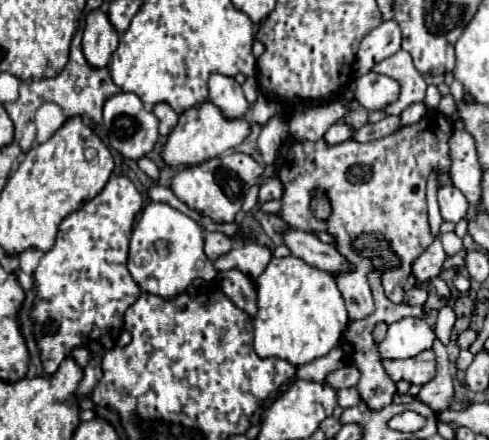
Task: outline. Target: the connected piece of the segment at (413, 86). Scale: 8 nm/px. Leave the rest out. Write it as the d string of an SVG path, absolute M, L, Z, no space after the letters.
M399 50L397 54L393 54L393 56L385 58L383 62L376 64L372 71L387 75L389 78L395 78L401 86L399 98L383 110L385 114L397 114L399 116L409 104L423 102L427 84L425 84L423 76L419 74L417 68L413 66L413 60L411 60L409 52Z

